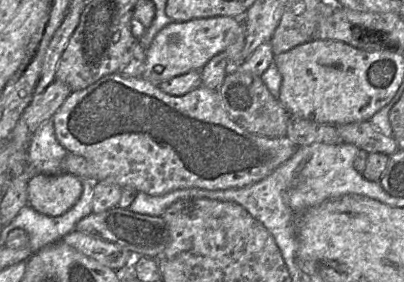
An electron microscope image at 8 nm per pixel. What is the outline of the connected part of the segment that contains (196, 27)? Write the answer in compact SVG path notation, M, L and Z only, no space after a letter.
M214 16L185 22L172 22L161 29L146 49L142 78L159 85L174 77L201 69L217 54L223 52L240 33L240 18Z

